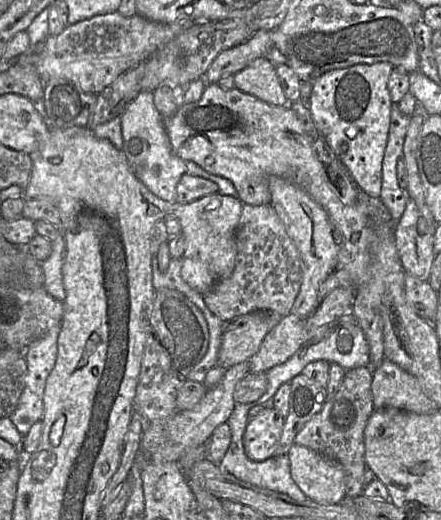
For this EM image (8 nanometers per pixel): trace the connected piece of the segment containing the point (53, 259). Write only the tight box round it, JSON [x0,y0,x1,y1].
[42,235,66,302]

